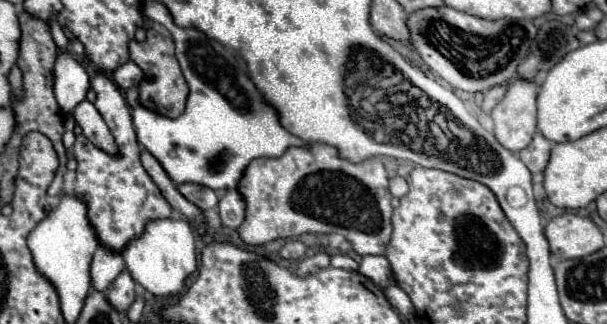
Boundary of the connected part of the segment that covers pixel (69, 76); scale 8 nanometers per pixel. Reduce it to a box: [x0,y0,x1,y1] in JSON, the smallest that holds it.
[53,49,91,113]

